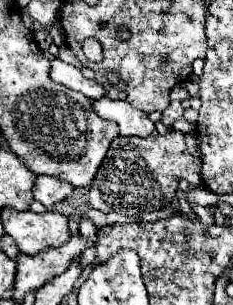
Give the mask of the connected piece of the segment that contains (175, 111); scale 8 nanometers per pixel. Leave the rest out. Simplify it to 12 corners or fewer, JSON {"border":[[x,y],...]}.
{"border":[[170,101],[162,111],[162,123],[172,127],[172,123],[184,113],[180,101]]}

